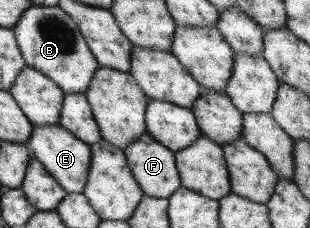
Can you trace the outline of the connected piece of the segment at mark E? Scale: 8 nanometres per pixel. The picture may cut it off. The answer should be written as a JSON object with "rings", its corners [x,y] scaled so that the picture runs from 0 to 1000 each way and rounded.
{"rings":[[[187,544],[106,557],[84,632],[100,684],[113,689],[113,702],[139,724],[139,737],[213,846],[239,842],[255,851],[268,842],[294,719],[290,636],[245,610],[235,588],[187,553]]]}

